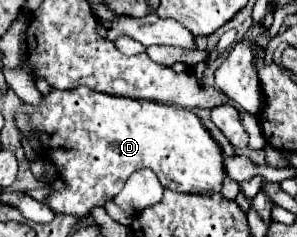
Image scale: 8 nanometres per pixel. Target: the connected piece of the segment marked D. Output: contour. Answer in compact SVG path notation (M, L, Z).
M78 86L72 90L50 88L42 104L22 104L16 112L16 126L22 134L36 136L40 142L40 156L54 162L58 178L66 184L64 190L52 190L46 198L48 208L54 214L88 214L92 208L104 206L112 200L128 180L128 176L140 168L150 168L160 184L180 194L214 194L220 192L226 178L222 166L220 146L204 130L198 116L190 110L182 110L170 104L154 104L150 100L130 100L122 96L106 96L104 92Z

